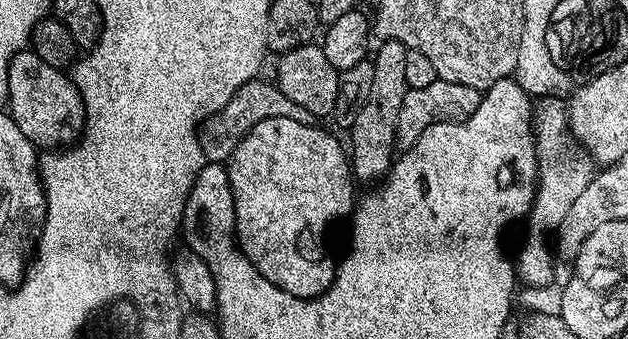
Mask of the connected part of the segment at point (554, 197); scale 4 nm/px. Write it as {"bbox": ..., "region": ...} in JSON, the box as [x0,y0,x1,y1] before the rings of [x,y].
{"bbox":[516,96,596,288],"region":[[[539,96],[534,105],[534,145],[538,159],[538,183],[534,190],[534,201],[530,214],[524,221],[526,237],[516,255],[516,276],[527,288],[543,288],[555,283],[552,237],[557,233],[564,214],[576,203],[584,186],[592,182],[596,165],[578,139],[570,132],[570,110],[566,100]]]}

